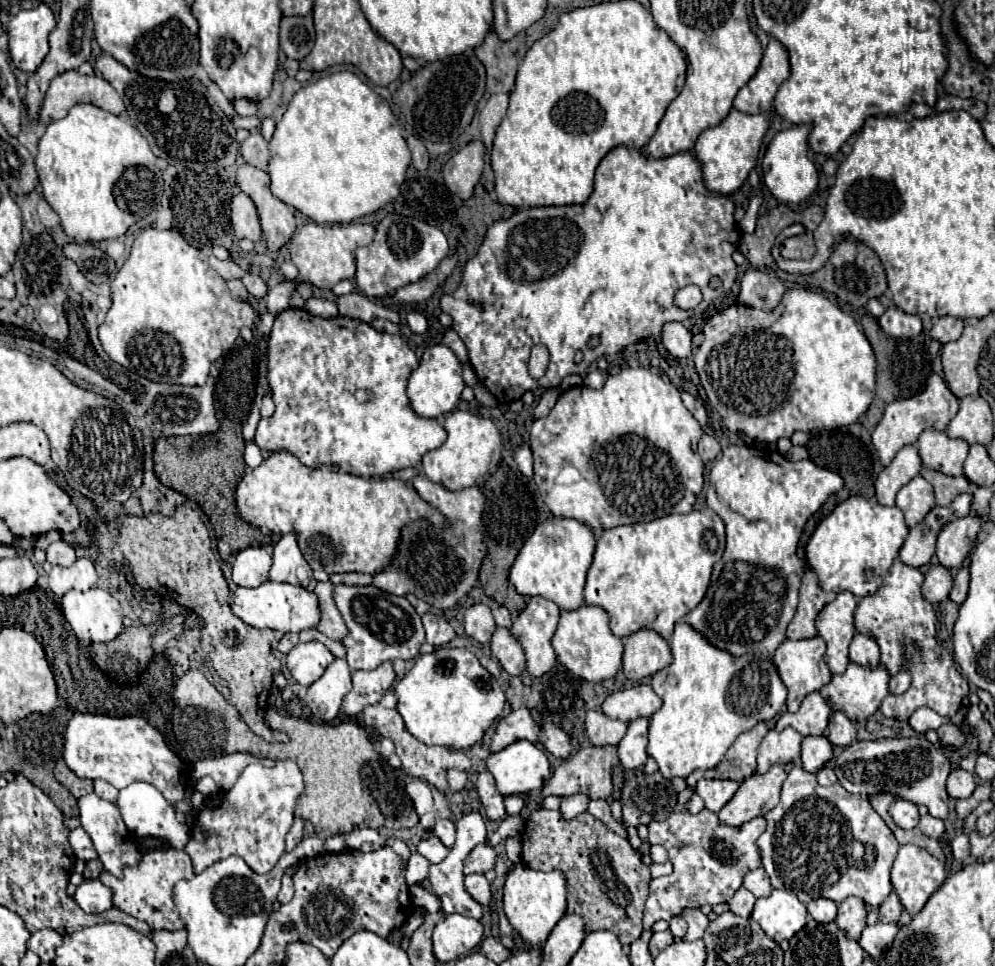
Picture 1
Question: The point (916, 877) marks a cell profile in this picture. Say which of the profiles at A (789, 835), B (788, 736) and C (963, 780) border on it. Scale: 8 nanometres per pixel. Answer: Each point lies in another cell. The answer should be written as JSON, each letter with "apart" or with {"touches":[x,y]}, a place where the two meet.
{"A":{"touches":[892,867]},"B":"apart","C":"apart"}

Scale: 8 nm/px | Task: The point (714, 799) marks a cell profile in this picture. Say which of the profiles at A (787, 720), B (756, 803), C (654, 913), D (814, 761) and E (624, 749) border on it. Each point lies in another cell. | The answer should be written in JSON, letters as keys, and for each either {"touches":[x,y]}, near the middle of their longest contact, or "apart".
{"A":"apart","B":{"touches":[730,799]},"C":{"touches":[710,810]},"D":"apart","E":"apart"}

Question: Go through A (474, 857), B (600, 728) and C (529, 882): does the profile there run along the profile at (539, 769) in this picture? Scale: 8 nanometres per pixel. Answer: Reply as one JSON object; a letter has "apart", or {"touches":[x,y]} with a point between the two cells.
{"A":"apart","B":"apart","C":"apart"}

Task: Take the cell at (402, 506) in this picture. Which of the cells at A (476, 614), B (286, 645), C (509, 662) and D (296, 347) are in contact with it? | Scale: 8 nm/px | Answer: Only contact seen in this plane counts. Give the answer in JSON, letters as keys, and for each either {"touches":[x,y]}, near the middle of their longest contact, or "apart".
{"A":"apart","B":"apart","C":"apart","D":{"touches":[298,459]}}

